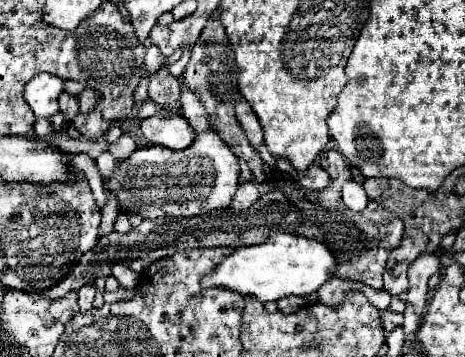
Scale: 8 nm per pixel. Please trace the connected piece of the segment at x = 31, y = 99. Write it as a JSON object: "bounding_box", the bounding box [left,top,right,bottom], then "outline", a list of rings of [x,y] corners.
{"bounding_box":[25,74,63,118],"outline":[[[39,74],[25,86],[25,102],[31,106],[37,118],[49,118],[59,112],[59,94],[63,92],[63,80],[53,74]]]}

